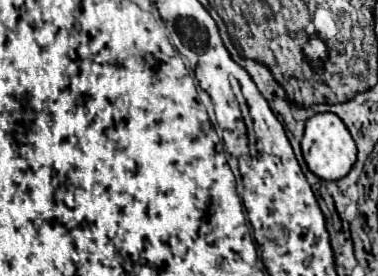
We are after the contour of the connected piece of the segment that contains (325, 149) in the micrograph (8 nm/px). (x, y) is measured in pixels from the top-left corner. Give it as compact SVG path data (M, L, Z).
M319 113L307 121L301 149L303 149L307 167L325 181L343 179L343 175L347 175L351 171L351 167L355 165L355 159L357 159L357 147L351 139L351 133L343 125L343 121L333 113Z

